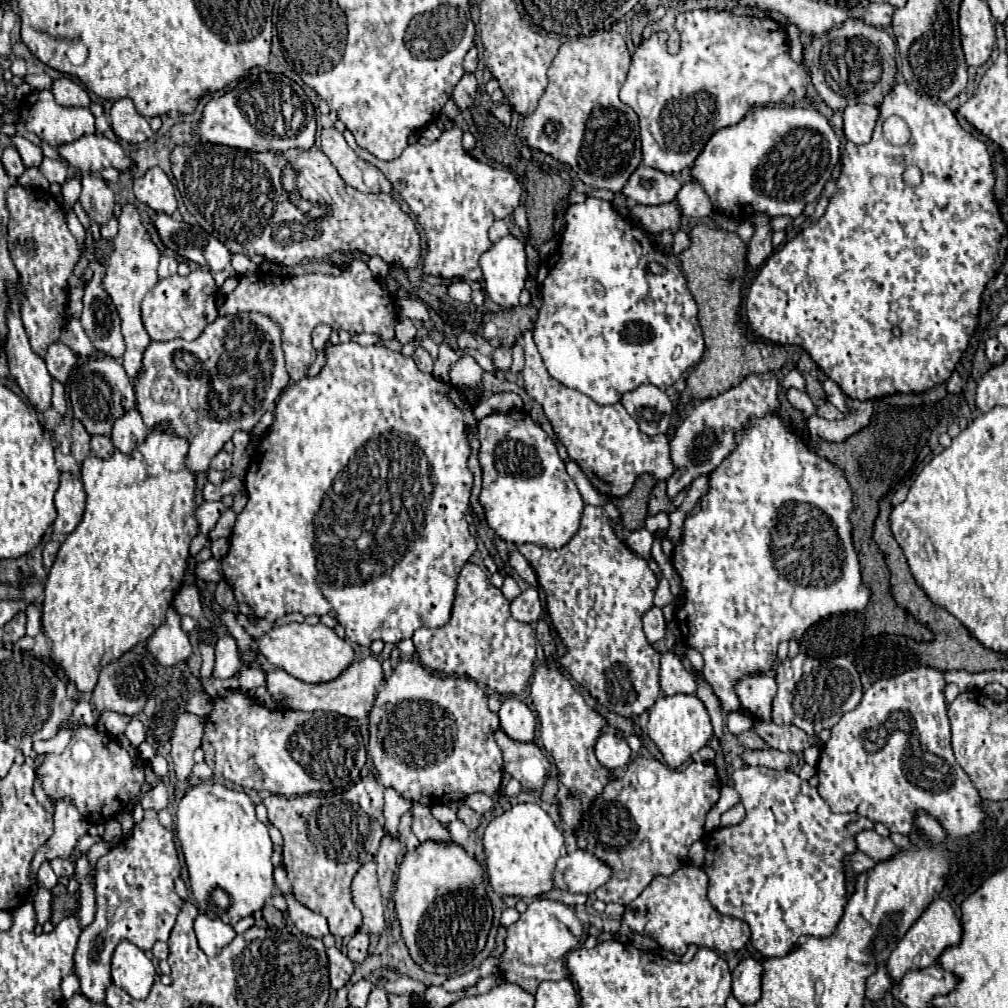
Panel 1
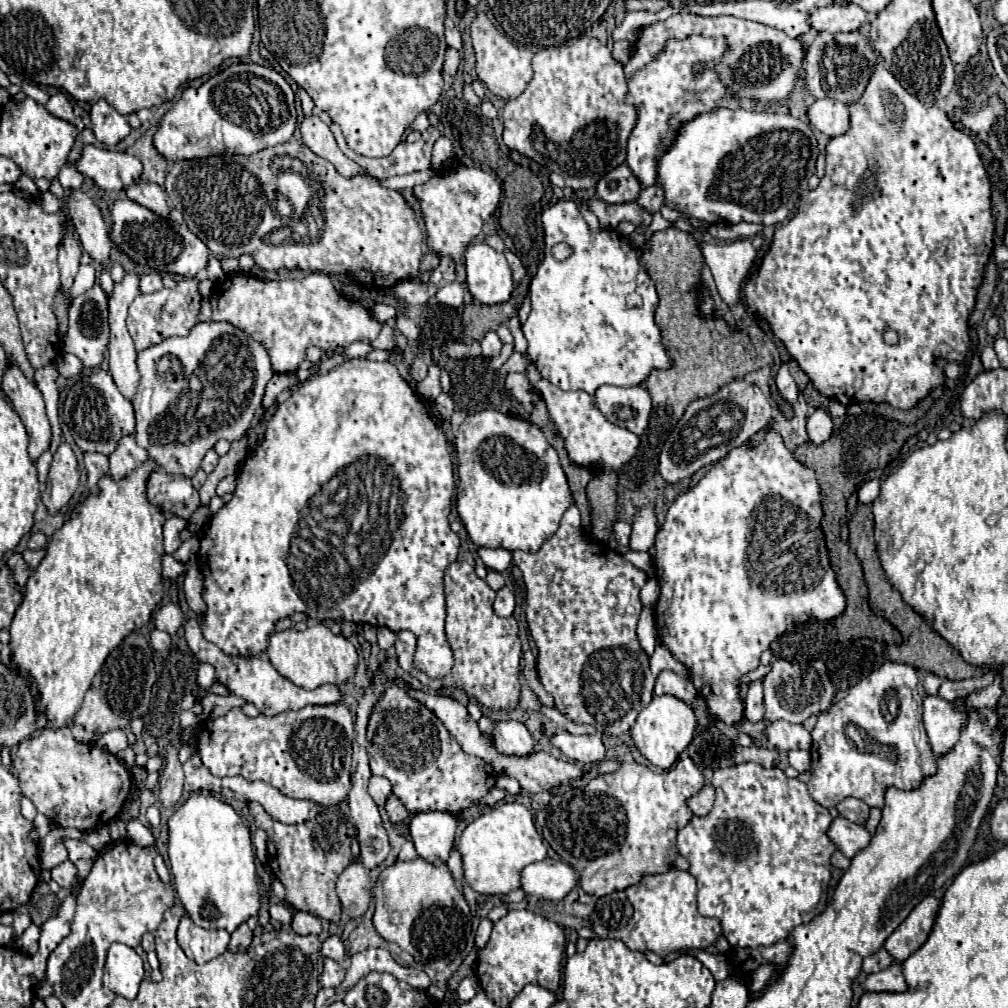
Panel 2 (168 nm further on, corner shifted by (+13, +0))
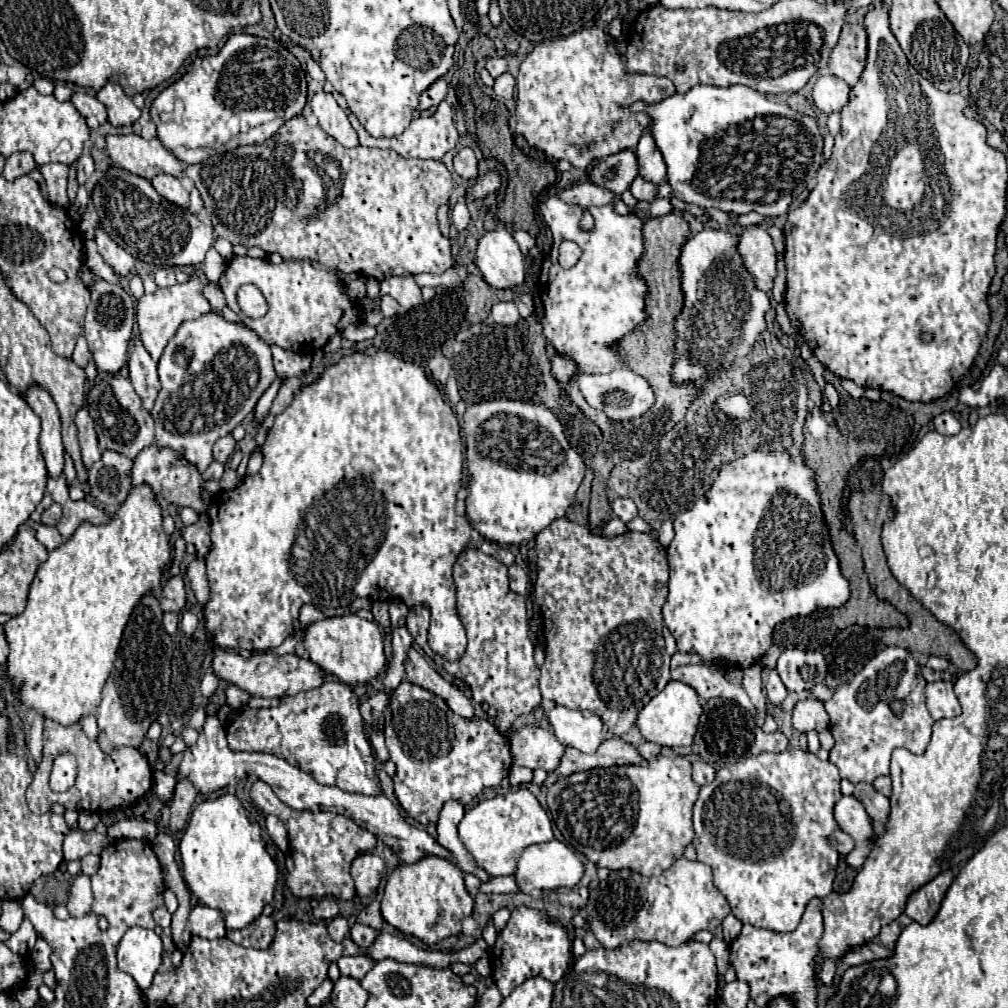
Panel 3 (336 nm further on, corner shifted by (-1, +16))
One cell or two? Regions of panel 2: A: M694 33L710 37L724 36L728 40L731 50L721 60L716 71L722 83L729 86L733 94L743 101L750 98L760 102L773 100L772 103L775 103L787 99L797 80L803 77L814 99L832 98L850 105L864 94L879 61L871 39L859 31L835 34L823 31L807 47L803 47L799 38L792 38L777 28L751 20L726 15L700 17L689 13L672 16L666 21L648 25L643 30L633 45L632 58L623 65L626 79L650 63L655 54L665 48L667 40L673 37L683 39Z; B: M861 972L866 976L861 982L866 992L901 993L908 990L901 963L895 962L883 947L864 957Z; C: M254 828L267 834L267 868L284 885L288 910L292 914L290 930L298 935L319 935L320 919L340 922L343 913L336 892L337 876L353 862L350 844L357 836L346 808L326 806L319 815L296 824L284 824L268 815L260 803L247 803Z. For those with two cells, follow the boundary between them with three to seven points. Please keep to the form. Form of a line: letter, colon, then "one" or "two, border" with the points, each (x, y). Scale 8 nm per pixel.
A: two, border (805, 47), (801, 64), (803, 76)
B: two, border (894, 962), (880, 971), (872, 972), (866, 976)
C: two, border (287, 905), (312, 913), (320, 918)

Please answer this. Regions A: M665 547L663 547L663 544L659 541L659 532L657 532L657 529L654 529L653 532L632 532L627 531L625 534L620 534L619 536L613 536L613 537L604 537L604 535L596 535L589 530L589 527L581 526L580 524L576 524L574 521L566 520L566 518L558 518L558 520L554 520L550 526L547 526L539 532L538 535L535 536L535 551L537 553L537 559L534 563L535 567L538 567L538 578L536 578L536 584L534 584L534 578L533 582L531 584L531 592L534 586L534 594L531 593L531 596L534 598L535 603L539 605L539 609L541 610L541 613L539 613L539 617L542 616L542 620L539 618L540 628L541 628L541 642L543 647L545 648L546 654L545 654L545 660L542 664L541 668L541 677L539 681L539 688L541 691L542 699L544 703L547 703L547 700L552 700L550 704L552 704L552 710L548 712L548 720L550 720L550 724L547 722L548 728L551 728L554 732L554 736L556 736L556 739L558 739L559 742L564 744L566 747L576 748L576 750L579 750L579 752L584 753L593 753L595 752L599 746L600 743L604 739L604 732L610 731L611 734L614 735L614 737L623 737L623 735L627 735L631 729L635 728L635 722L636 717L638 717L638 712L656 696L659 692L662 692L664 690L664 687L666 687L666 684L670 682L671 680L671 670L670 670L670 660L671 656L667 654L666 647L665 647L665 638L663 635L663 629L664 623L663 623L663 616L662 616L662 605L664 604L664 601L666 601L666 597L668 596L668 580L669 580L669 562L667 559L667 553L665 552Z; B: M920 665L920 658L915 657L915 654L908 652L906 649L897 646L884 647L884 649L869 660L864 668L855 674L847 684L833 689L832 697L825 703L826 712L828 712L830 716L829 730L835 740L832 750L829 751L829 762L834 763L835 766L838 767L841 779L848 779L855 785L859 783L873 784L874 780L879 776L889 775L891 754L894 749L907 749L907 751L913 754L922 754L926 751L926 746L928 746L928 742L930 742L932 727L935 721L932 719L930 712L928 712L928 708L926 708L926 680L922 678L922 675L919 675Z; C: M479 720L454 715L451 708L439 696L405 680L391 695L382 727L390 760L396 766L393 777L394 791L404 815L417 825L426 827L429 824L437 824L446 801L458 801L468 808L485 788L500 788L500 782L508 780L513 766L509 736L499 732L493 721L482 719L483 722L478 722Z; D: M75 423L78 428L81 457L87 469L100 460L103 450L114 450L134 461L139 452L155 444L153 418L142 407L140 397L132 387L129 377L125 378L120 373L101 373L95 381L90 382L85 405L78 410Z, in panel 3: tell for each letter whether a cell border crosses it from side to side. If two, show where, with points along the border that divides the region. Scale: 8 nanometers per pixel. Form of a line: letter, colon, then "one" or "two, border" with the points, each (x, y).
A: two, border (552, 704), (565, 705), (576, 709), (589, 709), (601, 721), (604, 731)
B: one
C: one
D: two, border (85, 404), (89, 416), (93, 420), (98, 446), (102, 451)

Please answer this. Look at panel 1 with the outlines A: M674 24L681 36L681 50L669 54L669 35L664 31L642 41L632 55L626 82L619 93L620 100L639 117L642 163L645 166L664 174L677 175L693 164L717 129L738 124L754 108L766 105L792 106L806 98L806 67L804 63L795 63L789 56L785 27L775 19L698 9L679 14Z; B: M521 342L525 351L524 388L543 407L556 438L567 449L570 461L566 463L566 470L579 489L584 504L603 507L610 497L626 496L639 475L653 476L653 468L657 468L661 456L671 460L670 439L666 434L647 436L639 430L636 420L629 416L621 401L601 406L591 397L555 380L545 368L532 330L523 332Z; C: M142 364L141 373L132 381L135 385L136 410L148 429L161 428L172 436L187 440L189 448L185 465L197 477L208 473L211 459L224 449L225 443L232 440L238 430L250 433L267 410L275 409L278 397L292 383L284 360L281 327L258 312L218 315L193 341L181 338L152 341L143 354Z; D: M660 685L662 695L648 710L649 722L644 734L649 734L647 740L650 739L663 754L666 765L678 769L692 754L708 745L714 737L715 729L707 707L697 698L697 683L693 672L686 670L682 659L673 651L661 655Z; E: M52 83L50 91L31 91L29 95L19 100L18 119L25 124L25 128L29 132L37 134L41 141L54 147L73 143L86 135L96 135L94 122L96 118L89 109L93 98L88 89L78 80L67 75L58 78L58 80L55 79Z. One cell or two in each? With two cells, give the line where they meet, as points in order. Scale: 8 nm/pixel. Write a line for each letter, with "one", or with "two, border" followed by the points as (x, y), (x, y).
A: one
B: two, border (570, 459), (578, 466), (588, 481), (608, 498)
C: one
D: two, border (695, 694), (675, 693), (673, 695), (662, 695)
E: two, border (50, 91), (53, 98), (61, 105), (80, 106), (88, 109)

